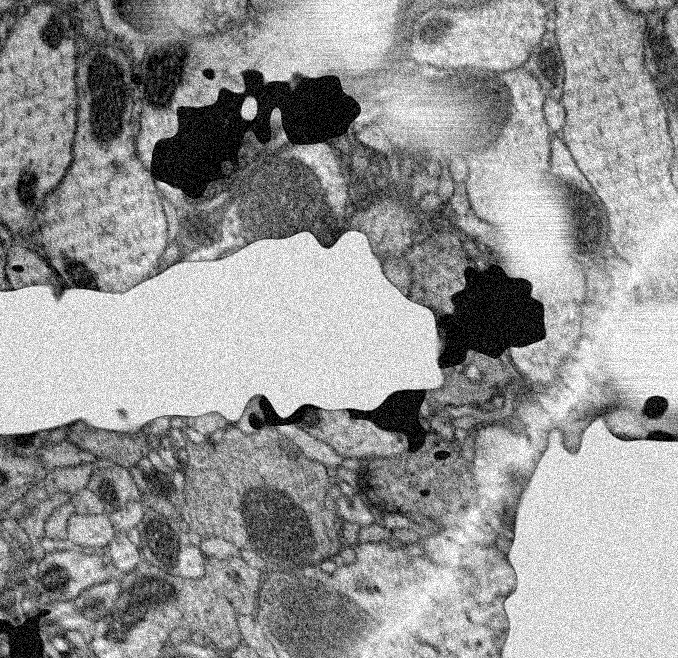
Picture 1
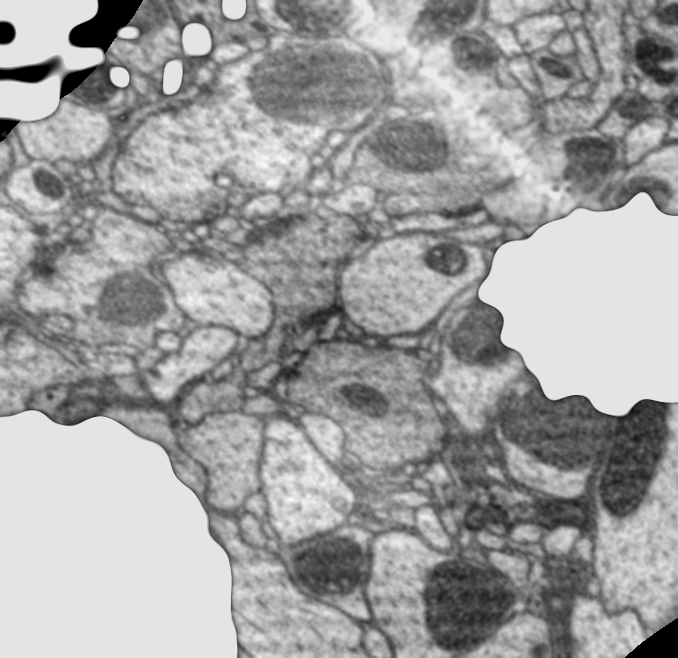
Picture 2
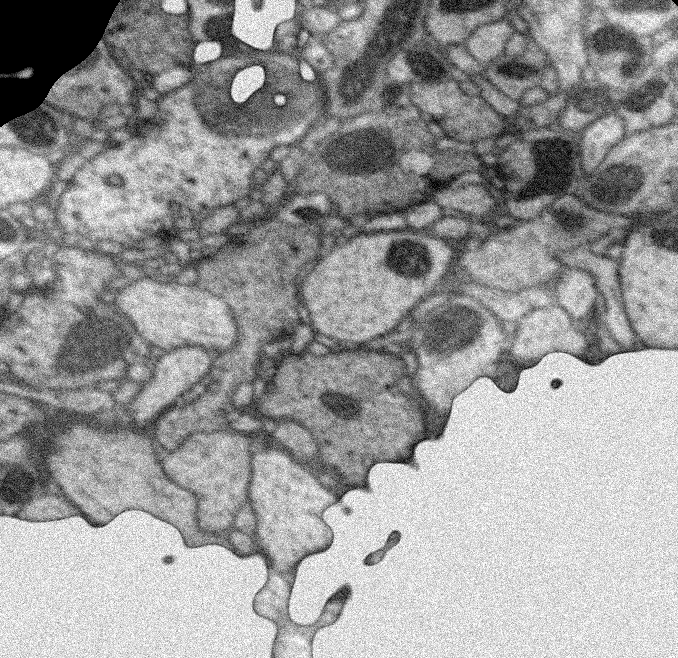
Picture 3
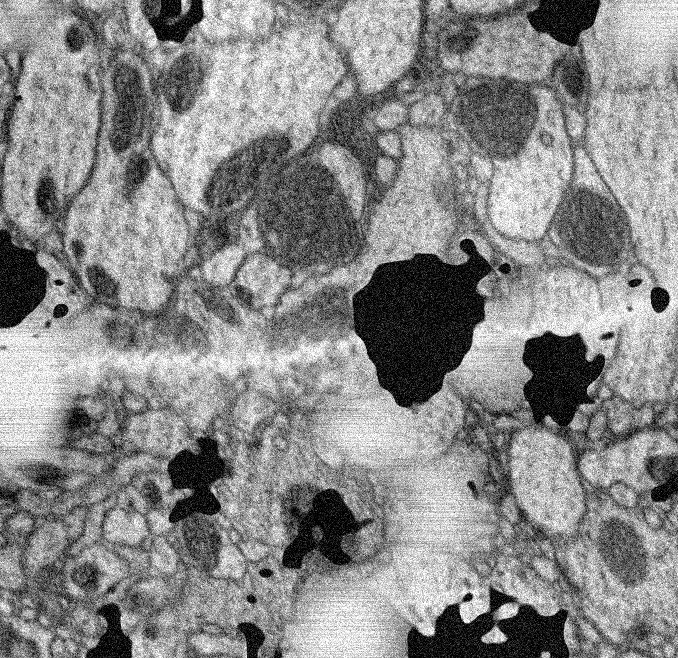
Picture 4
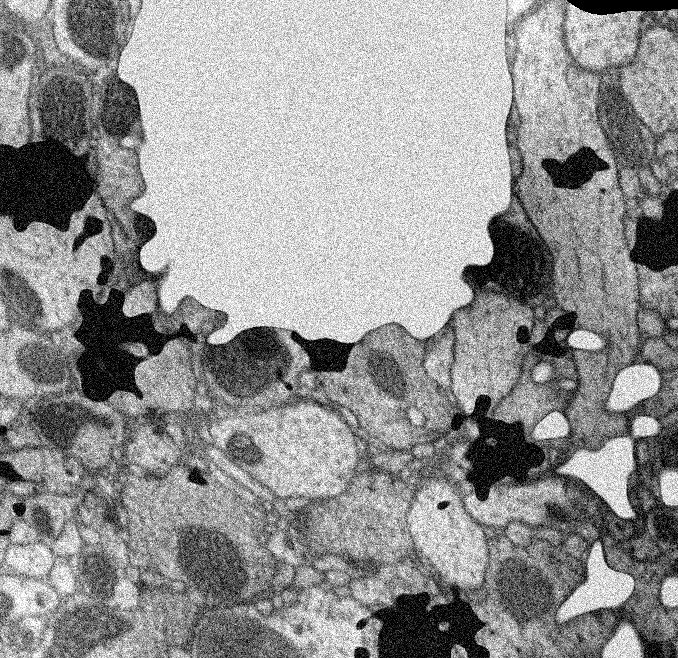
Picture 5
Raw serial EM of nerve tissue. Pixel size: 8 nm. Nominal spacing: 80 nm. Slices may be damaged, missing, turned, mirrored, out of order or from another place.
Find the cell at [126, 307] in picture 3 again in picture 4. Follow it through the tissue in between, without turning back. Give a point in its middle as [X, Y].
[546, 484]

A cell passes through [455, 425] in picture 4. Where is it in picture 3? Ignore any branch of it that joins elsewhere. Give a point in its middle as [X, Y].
[364, 286]

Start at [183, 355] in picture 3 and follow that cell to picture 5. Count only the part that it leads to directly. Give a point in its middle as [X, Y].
[545, 503]

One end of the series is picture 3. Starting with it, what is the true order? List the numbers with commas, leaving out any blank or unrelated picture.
3, 2, 5, 1, 4

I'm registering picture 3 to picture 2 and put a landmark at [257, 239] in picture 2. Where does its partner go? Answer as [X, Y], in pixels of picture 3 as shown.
[211, 261]

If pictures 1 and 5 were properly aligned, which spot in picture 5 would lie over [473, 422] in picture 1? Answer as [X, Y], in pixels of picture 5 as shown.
[416, 467]

